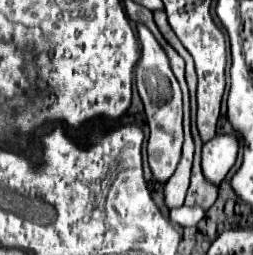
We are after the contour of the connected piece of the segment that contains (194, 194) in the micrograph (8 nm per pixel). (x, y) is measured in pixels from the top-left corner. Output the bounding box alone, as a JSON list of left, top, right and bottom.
[186,155,218,209]

